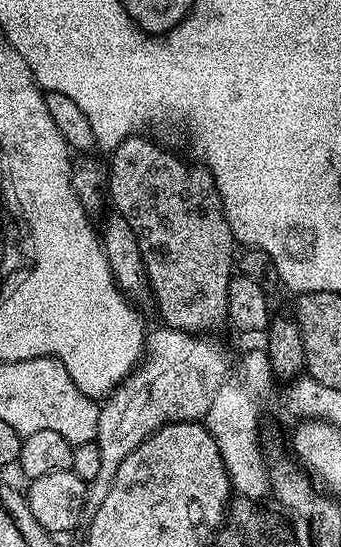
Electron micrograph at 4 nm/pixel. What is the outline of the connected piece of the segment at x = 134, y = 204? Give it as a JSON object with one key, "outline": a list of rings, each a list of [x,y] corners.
{"outline":[[[144,133],[131,135],[111,152],[112,160],[106,163],[106,195],[116,206],[113,207],[115,214],[121,215],[130,224],[130,229],[134,229],[134,237],[138,237],[142,265],[146,269],[154,307],[164,318],[163,326],[174,331],[208,333],[211,327],[223,324],[228,314],[228,286],[234,274],[238,244],[207,167],[179,159],[174,152],[159,147],[148,137]]]}

